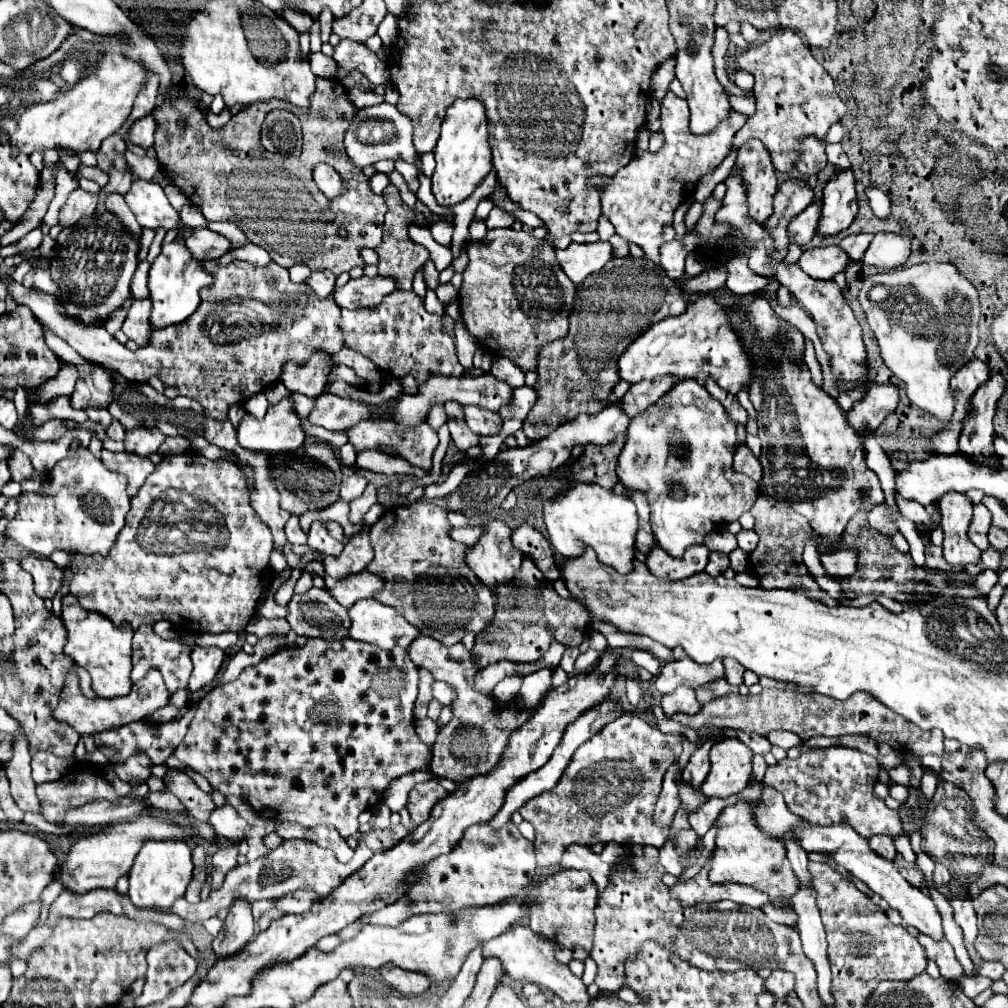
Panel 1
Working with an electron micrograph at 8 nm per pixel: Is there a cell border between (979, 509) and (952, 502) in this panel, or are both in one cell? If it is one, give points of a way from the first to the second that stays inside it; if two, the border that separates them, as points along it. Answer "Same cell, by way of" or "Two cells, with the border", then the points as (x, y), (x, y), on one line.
Two cells, with the border (973, 505), (973, 520), (971, 526), (969, 527), (968, 536), (972, 539), (972, 542), (982, 552)

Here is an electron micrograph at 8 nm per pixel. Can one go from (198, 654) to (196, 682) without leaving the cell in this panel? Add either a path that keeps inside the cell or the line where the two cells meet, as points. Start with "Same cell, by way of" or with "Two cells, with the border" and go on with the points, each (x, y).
Same cell, by way of (205, 667)

